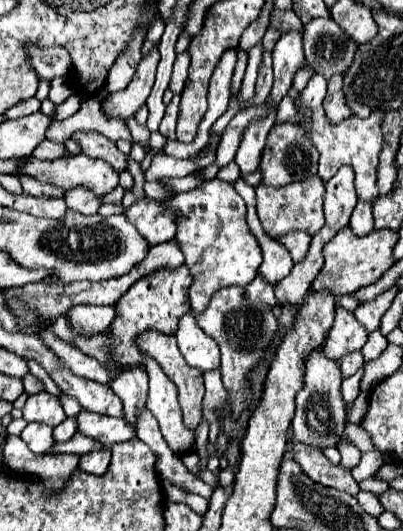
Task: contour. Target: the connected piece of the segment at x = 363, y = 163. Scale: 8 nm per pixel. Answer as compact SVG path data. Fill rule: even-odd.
M314 74L308 82L308 86L302 90L302 104L308 106L312 110L312 130L308 130L314 146L320 152L320 168L318 174L322 180L330 180L340 166L352 166L356 172L356 190L358 190L358 198L372 202L378 196L378 188L376 188L376 166L378 166L378 154L380 154L380 138L382 138L382 130L380 130L380 118L382 112L374 112L368 118L360 118L360 116L350 116L338 124L332 124L326 120L324 112L322 112L323 99L327 92L328 81L320 74Z

